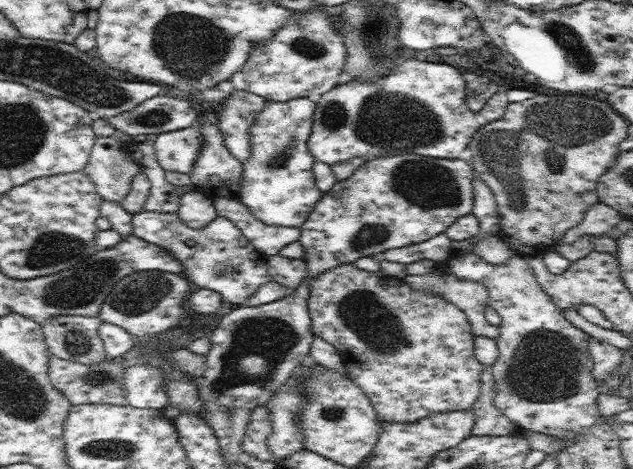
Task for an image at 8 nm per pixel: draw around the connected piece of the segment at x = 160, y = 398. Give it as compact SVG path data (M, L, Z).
M140 365L125 368L121 386L125 390L127 405L141 409L162 409L169 405L167 392L163 388L161 370L153 366Z

